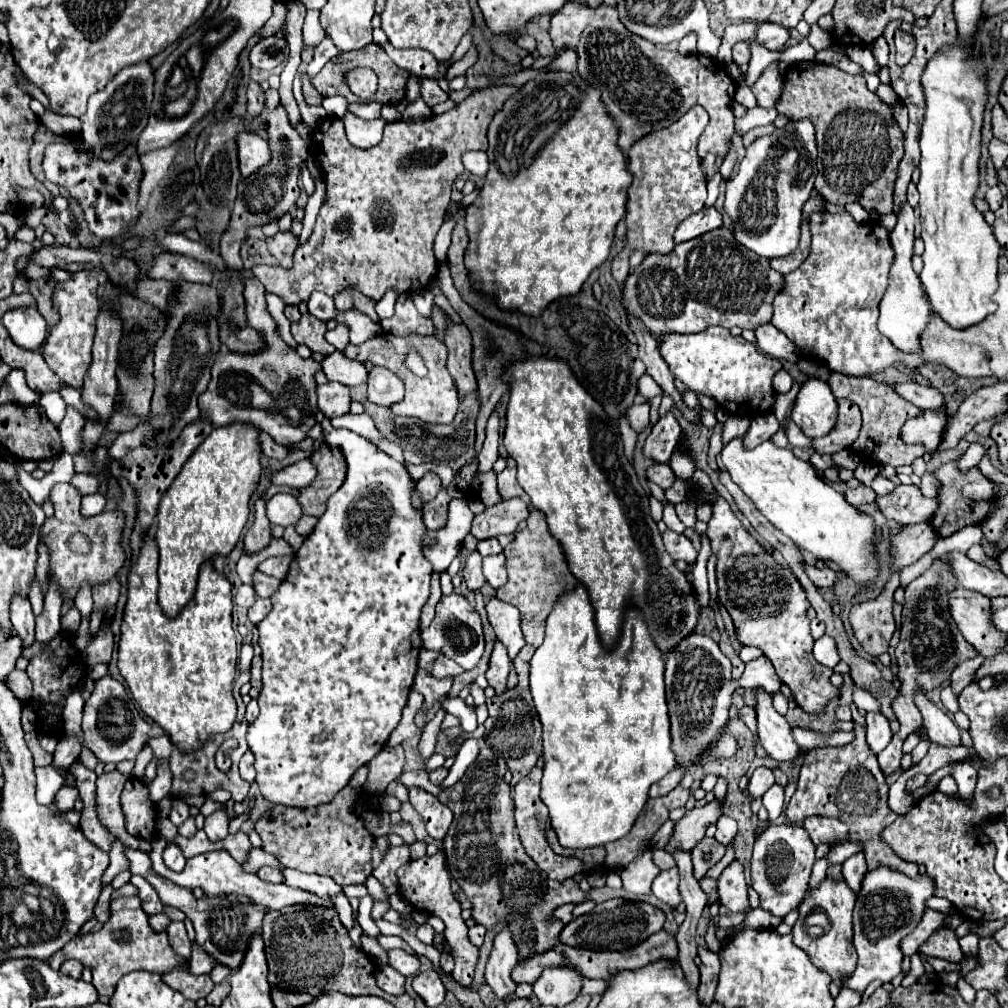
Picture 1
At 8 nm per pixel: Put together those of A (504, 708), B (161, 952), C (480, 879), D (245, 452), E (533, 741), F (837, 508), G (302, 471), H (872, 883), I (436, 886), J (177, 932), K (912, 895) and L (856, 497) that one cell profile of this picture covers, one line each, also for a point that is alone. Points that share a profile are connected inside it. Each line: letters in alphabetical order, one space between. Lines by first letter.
A E
B
C
D
F
G
H K
I
J
L

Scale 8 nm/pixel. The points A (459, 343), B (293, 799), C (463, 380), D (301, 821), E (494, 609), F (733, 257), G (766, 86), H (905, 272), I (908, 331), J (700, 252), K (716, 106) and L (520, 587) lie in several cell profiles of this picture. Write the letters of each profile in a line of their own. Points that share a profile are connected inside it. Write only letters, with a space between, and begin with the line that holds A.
A C
B
D
E
F J
G
H I
K
L

